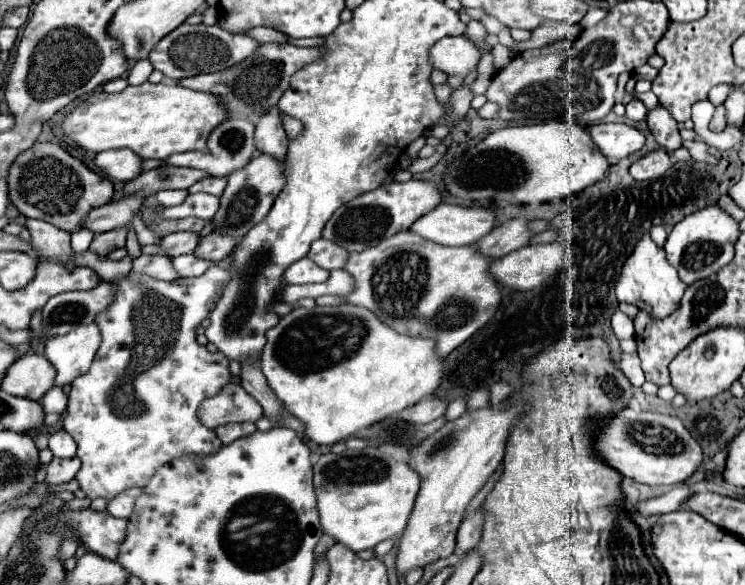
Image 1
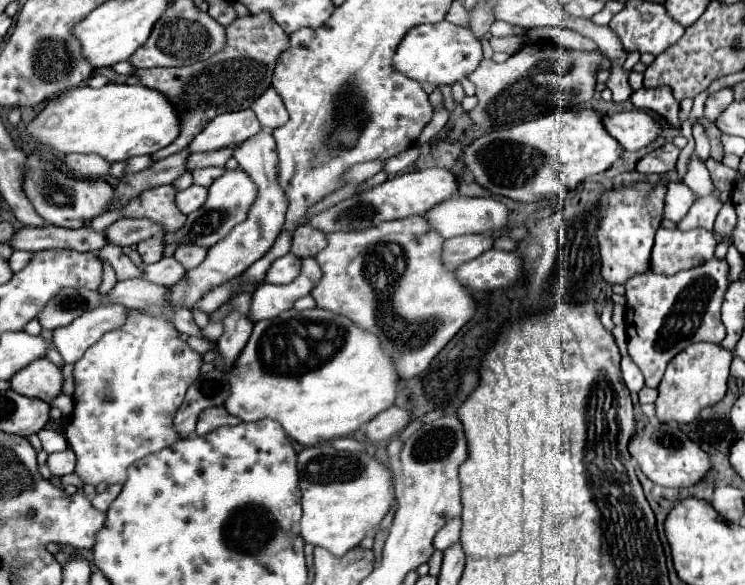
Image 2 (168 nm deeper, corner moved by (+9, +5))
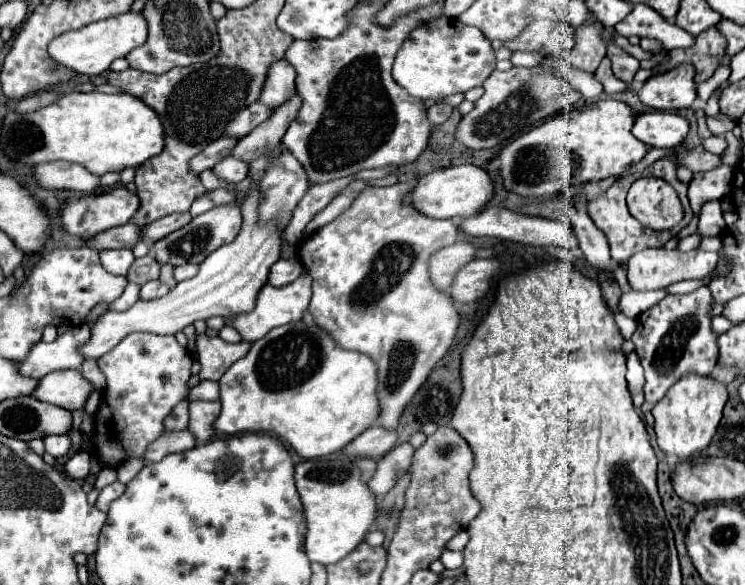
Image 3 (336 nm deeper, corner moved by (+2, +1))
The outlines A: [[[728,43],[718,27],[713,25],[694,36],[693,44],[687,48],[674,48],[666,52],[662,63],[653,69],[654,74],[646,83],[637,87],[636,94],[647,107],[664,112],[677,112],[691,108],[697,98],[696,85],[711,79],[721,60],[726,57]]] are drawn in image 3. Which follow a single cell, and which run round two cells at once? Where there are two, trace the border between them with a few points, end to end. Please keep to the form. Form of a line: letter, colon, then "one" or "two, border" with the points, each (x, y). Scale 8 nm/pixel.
A: two, border (654, 74), (671, 70), (675, 66), (687, 64), (693, 67), (692, 80), (696, 84)

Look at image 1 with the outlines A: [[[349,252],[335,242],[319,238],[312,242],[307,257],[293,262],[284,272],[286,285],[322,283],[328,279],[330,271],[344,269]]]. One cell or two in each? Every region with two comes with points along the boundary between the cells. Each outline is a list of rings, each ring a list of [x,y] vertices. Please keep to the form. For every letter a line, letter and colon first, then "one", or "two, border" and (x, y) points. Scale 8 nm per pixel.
A: two, border (307, 257), (310, 257), (321, 267), (329, 271)

